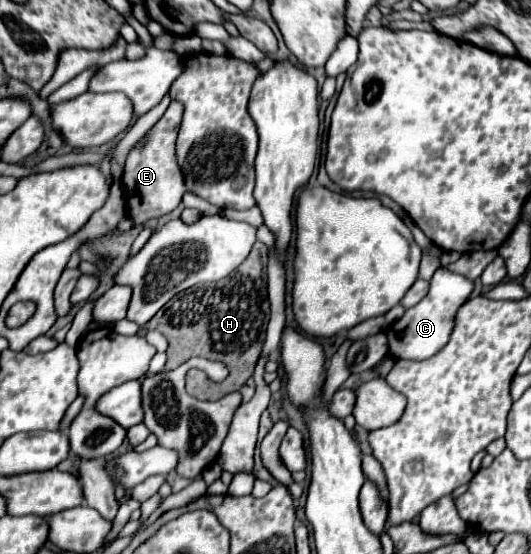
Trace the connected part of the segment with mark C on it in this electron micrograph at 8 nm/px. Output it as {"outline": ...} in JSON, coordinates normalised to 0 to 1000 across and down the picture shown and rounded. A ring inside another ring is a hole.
{"outline":[[[823,486],[819,496],[812,500],[804,532],[782,554],[766,558],[751,579],[729,590],[725,601],[733,608],[733,637],[744,648],[766,648],[766,652],[793,652],[815,644],[846,616],[857,587],[857,565],[883,540],[887,525],[891,525],[887,504],[864,493]]]}

